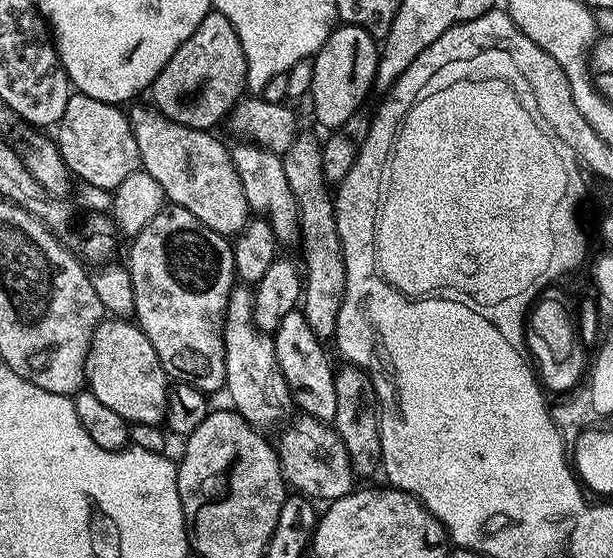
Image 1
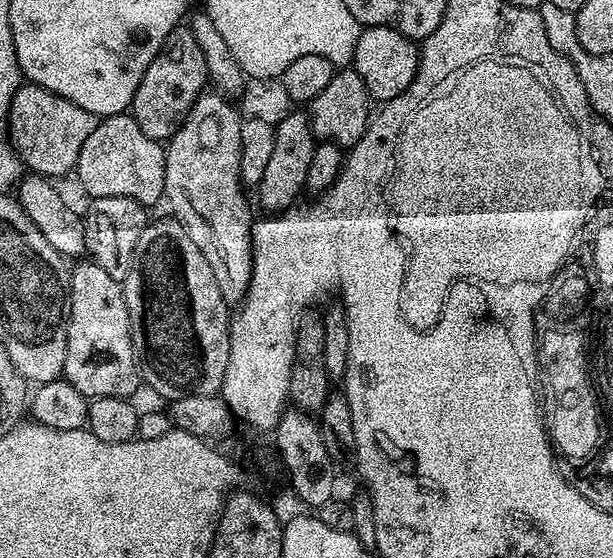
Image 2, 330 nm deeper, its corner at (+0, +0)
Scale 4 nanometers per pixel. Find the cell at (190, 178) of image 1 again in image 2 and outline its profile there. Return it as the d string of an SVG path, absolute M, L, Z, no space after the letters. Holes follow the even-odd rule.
M31 82L21 83L8 111L8 134L16 155L25 169L45 178L59 178L73 171L82 138L93 124L93 116L80 111L74 102Z

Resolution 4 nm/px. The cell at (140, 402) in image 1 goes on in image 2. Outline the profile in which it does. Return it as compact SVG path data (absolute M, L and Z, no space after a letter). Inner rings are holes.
M93 262L73 267L68 281L68 337L63 379L89 398L131 397L142 377L132 348L130 314L126 310L123 283L110 278Z

